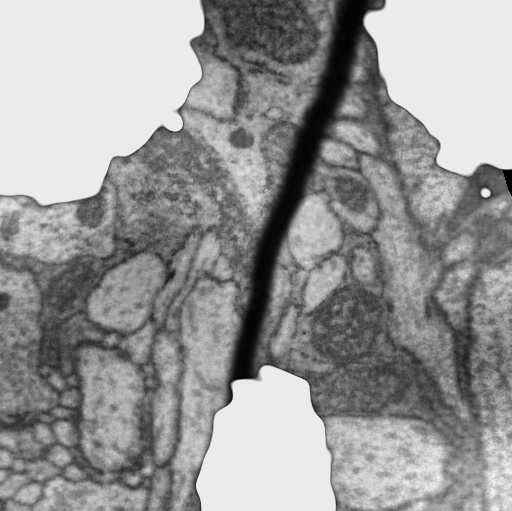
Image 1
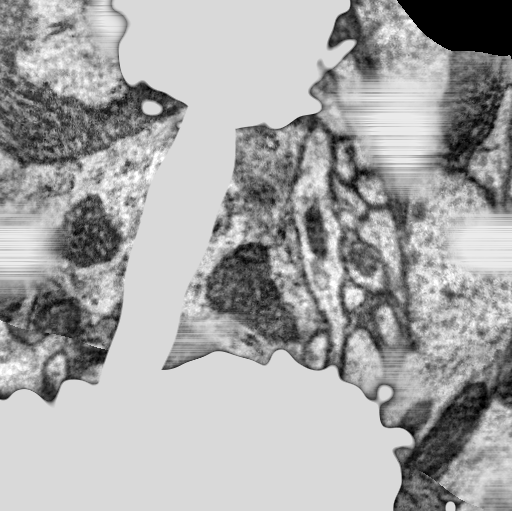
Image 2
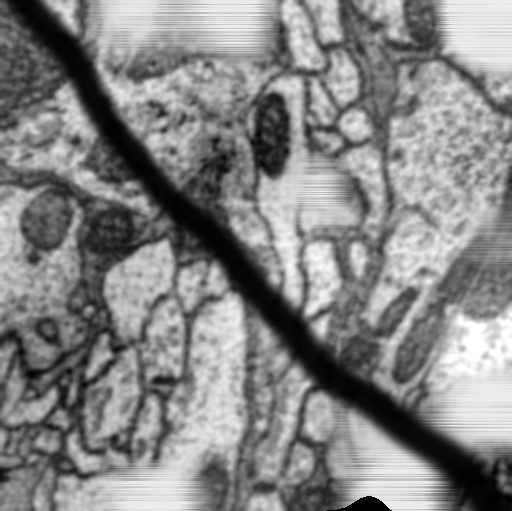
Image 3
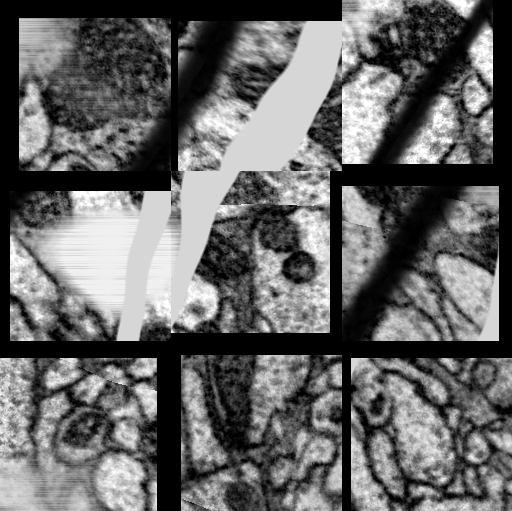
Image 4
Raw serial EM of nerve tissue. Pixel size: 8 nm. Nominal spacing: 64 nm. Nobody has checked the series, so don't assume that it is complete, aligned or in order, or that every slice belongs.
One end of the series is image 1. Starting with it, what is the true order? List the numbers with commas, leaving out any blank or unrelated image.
1, 4, 3, 2

